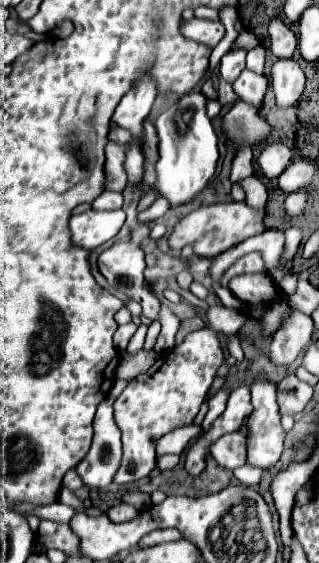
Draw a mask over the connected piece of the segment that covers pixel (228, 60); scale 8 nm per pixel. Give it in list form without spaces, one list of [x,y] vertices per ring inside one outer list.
[[[232,50],[232,52],[224,54],[222,62],[220,62],[220,76],[232,84],[244,70],[244,62],[246,62],[244,50]]]

